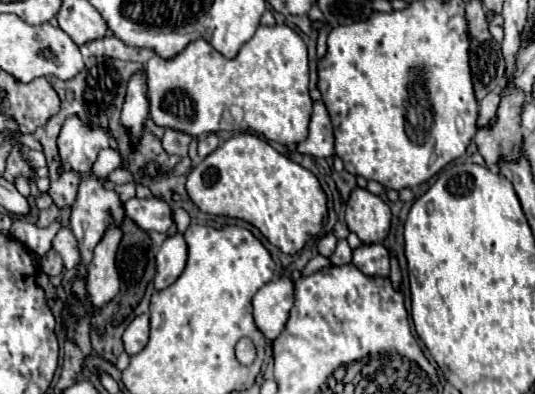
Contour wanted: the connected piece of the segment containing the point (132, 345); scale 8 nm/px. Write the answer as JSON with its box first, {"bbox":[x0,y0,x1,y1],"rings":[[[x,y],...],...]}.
{"bbox":[124,315,150,355],"rings":[[[138,315],[130,325],[128,329],[124,331],[124,349],[128,355],[136,355],[140,353],[146,343],[148,343],[148,333],[150,333],[150,321],[148,321],[148,315]]]}

